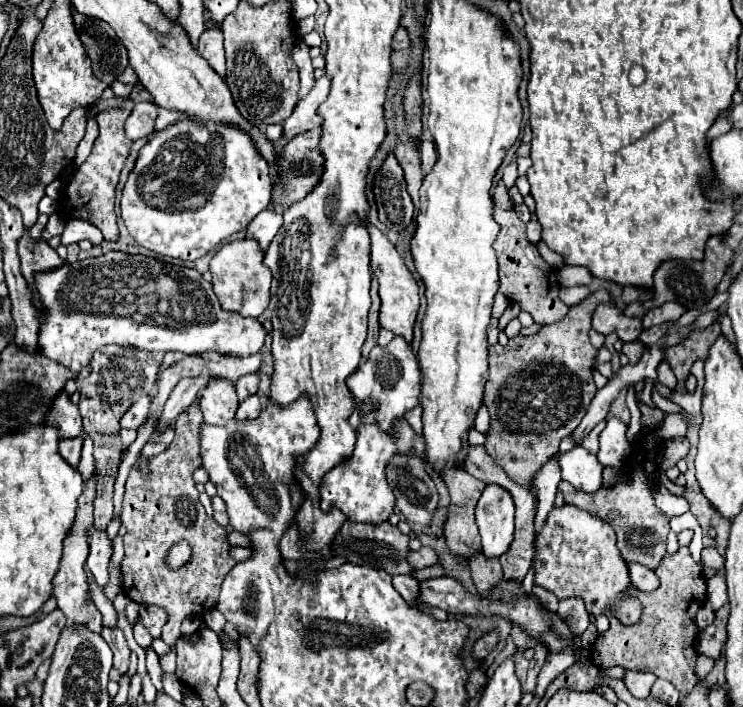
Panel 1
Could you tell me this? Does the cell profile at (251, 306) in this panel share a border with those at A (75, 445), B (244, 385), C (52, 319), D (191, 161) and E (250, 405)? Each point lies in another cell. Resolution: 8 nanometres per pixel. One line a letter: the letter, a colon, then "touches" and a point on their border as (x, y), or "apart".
A: apart
B: apart
C: touches (228, 309)
D: touches (220, 244)
E: apart

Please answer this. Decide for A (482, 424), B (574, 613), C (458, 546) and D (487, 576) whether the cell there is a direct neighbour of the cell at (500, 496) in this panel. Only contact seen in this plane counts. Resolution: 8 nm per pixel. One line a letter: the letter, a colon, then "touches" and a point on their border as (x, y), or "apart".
A: apart
B: apart
C: touches (475, 519)
D: touches (487, 555)

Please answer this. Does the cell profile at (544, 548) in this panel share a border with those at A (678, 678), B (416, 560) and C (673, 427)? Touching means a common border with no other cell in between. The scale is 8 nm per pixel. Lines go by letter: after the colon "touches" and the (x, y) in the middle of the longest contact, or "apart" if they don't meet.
A: touches (629, 596)
B: apart
C: touches (606, 523)

